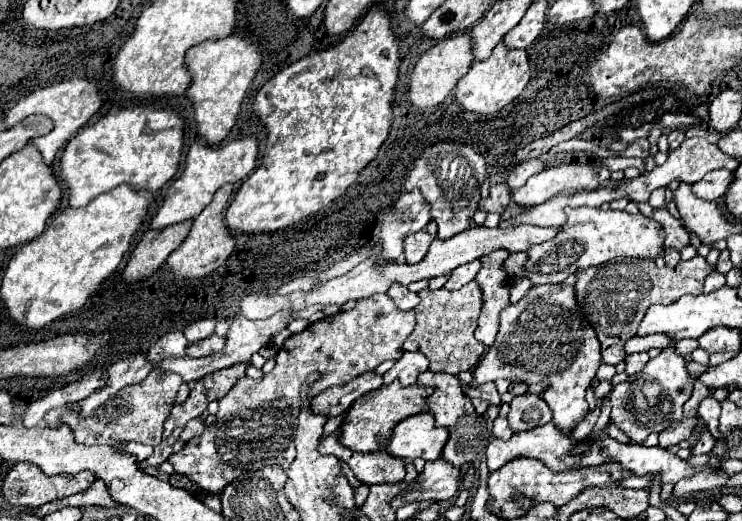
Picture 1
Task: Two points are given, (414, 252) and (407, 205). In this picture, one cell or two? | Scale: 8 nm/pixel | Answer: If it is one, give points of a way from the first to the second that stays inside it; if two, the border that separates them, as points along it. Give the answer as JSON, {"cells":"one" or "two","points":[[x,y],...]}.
{"cells":"two","points":[[403,254],[406,236],[422,230],[431,219]]}

